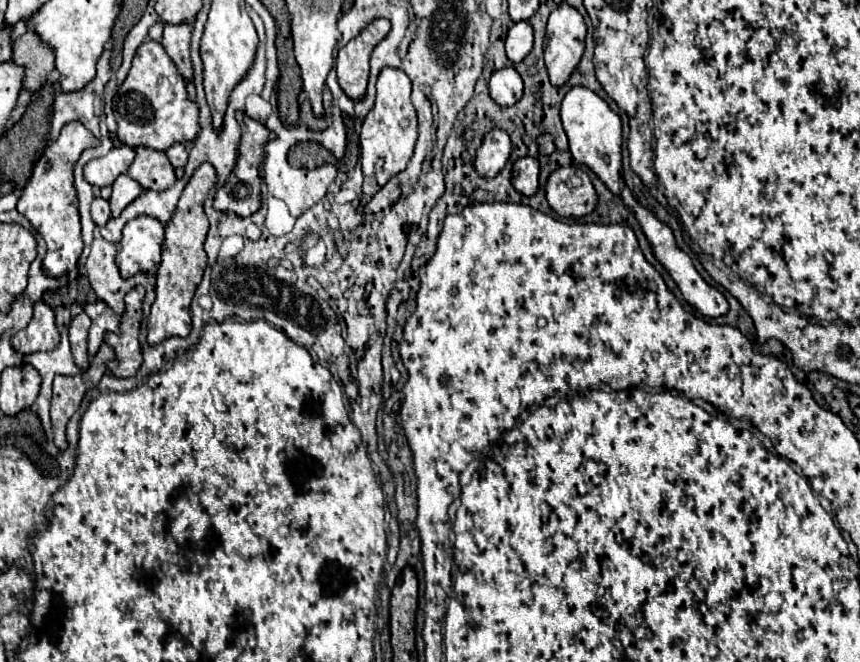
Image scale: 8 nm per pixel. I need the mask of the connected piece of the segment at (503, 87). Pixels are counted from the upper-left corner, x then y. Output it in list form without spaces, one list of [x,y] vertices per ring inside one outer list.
[[[513,67],[499,69],[491,75],[489,91],[495,103],[507,105],[507,107],[515,105],[523,97],[523,79]]]

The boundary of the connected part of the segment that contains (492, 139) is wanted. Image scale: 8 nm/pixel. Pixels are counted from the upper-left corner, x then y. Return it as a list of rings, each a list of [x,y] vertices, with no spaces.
[[[493,129],[485,135],[483,145],[477,151],[475,169],[483,177],[495,177],[509,161],[509,155],[511,155],[509,135],[501,129]]]

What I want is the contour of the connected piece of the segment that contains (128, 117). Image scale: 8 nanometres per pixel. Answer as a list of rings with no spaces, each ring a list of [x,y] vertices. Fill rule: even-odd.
[[[151,39],[141,43],[137,49],[131,71],[113,99],[113,111],[119,123],[117,135],[121,143],[129,147],[143,145],[149,149],[165,151],[175,143],[191,143],[199,133],[197,103],[187,99],[185,81],[163,45]]]

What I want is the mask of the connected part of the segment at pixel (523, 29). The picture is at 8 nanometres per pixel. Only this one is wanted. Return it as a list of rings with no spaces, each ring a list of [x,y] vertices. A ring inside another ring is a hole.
[[[527,21],[513,23],[509,27],[507,39],[505,39],[507,57],[513,63],[519,63],[519,61],[523,61],[529,55],[531,49],[533,49],[533,27]]]

